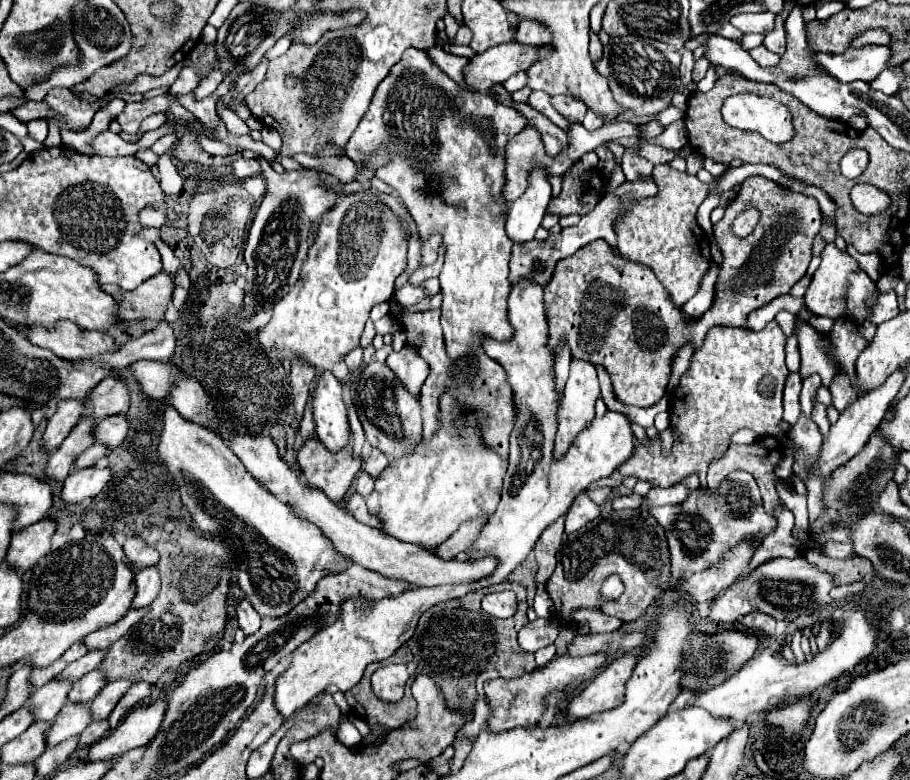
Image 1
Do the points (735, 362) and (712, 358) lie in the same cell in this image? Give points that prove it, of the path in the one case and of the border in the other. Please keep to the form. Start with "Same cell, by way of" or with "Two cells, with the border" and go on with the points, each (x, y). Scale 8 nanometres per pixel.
Same cell, by way of (723, 361)

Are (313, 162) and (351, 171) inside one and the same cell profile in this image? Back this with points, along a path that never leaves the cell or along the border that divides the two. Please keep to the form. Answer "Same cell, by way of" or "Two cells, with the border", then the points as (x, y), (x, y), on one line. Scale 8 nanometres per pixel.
Same cell, by way of (332, 164)

